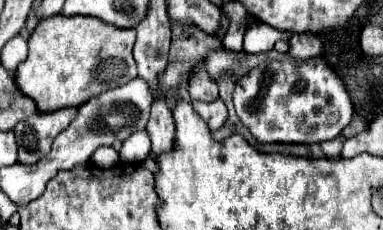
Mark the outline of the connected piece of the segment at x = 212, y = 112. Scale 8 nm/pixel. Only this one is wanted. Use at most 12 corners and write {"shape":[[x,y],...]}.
{"shape":[[220,99],[194,101],[192,107],[210,131],[218,131],[228,117]]}

